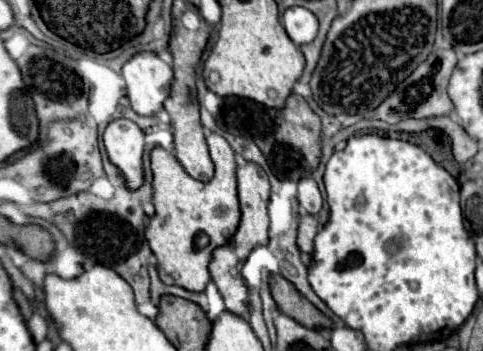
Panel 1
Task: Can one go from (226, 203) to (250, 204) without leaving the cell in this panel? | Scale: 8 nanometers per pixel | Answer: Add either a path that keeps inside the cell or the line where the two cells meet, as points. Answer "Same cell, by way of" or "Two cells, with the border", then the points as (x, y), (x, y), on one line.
Two cells, with the border (212, 281), (209, 264), (211, 263), (213, 252), (222, 245), (229, 243), (234, 233), (237, 233), (241, 223), (236, 175), (240, 163)

